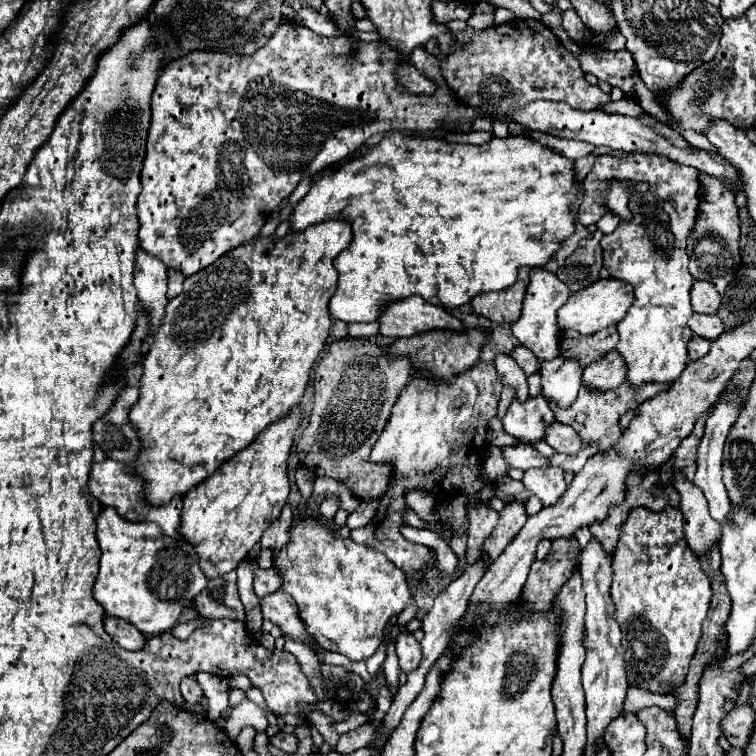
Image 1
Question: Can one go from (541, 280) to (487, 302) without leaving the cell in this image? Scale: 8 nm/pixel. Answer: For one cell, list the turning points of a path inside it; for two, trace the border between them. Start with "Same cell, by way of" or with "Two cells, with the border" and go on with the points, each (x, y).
Two cells, with the border (511, 324), (516, 323), (520, 318), (524, 297), (531, 281), (532, 268)

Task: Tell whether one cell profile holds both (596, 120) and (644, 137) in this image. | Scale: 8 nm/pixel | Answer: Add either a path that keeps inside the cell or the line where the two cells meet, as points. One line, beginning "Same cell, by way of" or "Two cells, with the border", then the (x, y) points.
Same cell, by way of (636, 129)

